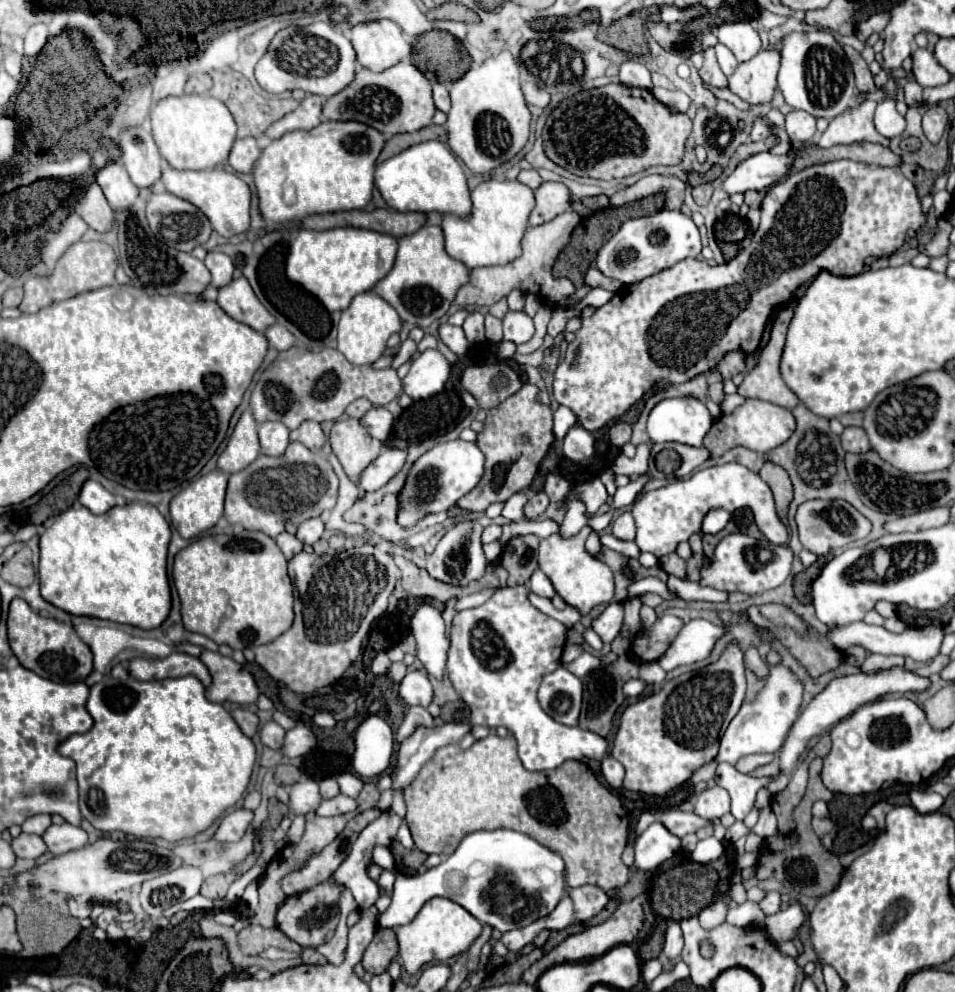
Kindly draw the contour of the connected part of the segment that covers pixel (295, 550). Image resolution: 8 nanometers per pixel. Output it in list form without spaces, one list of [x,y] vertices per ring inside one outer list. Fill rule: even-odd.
[[[281,532],[277,538],[275,538],[275,542],[277,542],[277,546],[281,548],[281,552],[283,552],[283,556],[289,560],[289,558],[293,558],[295,554],[299,554],[301,550],[303,550],[303,544],[293,536],[293,534],[287,534],[287,532]]]

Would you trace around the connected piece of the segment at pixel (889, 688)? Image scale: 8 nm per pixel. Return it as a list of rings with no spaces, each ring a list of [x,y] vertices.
[[[893,668],[893,670],[885,670],[885,672],[877,672],[877,674],[857,674],[857,676],[841,676],[835,678],[805,710],[803,714],[795,720],[795,724],[789,730],[789,736],[781,748],[781,774],[791,774],[797,764],[799,764],[799,756],[801,752],[807,748],[809,738],[813,736],[821,736],[825,732],[825,728],[829,728],[831,724],[843,720],[847,714],[855,712],[859,706],[875,702],[877,698],[885,696],[887,692],[891,694],[903,694],[903,692],[921,692],[929,686],[927,678],[915,676],[913,672],[905,670],[905,668]]]

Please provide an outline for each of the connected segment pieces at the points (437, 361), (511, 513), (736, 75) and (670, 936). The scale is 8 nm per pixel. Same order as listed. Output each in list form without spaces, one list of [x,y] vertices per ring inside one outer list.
[[[439,350],[419,354],[403,378],[403,392],[413,400],[425,400],[439,394],[449,378],[449,362]]]
[[[513,494],[507,502],[505,502],[505,506],[503,506],[503,518],[507,518],[509,522],[519,522],[519,520],[523,520],[523,506],[525,506],[525,502],[527,502],[527,496],[523,496],[523,494]]]
[[[769,48],[757,52],[751,60],[741,62],[727,78],[727,88],[749,104],[763,104],[773,98],[777,88],[779,52]]]
[[[671,922],[669,928],[667,928],[667,934],[665,934],[665,944],[663,944],[663,956],[665,958],[671,958],[671,960],[677,960],[679,954],[683,950],[683,934],[681,934],[681,928],[677,922]]]

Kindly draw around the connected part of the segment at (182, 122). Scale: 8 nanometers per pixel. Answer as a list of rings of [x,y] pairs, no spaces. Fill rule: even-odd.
[[[183,94],[159,100],[151,108],[151,128],[161,156],[177,170],[215,168],[227,160],[237,132],[229,108],[221,100],[203,94]]]

